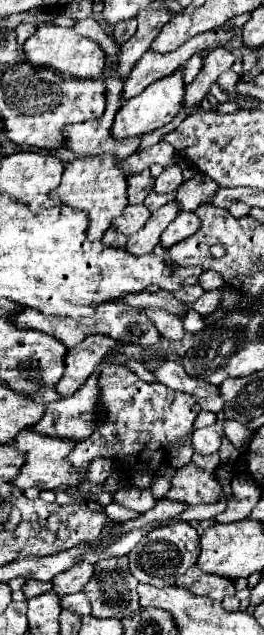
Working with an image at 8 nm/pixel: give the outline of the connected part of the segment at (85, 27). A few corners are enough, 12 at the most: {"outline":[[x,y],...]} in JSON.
{"outline":[[94,17],[74,23],[74,31],[100,43],[106,67],[116,63],[120,47]]}

